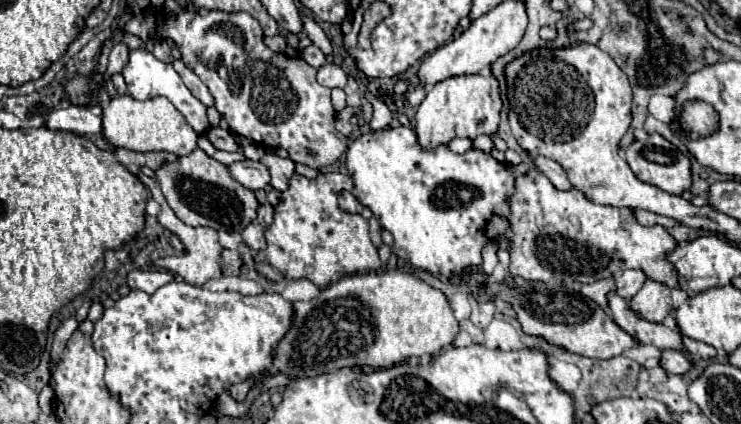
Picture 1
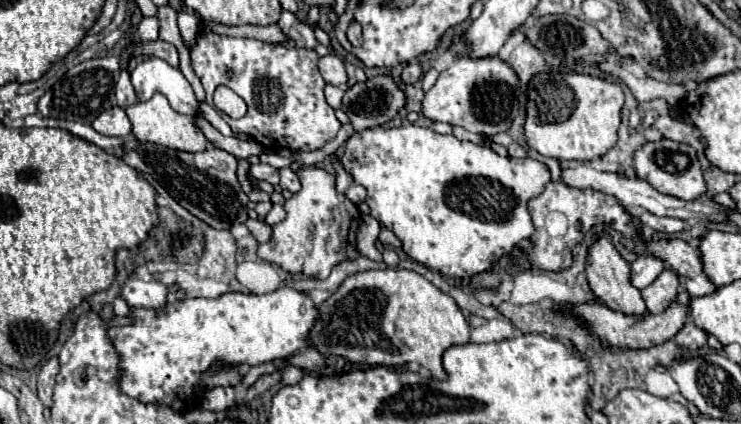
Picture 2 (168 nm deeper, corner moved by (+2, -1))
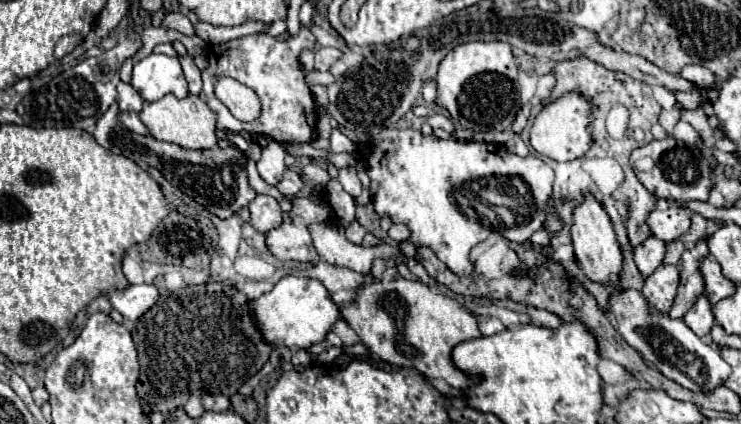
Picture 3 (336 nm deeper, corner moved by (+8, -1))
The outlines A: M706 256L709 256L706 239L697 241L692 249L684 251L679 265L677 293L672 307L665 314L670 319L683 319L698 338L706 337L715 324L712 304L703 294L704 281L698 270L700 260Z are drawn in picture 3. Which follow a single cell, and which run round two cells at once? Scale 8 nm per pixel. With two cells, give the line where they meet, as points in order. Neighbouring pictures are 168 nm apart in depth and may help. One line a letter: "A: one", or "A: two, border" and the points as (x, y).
A: two, border (702, 293), (687, 309), (683, 318)

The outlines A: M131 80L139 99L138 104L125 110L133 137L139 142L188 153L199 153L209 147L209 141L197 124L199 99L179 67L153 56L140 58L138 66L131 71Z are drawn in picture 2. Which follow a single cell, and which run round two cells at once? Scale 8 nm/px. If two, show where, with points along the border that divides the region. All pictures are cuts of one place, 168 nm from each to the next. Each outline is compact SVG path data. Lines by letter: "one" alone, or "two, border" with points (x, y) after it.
A: two, border (139, 102), (147, 100), (155, 93), (160, 93), (175, 110), (183, 114), (196, 116)

